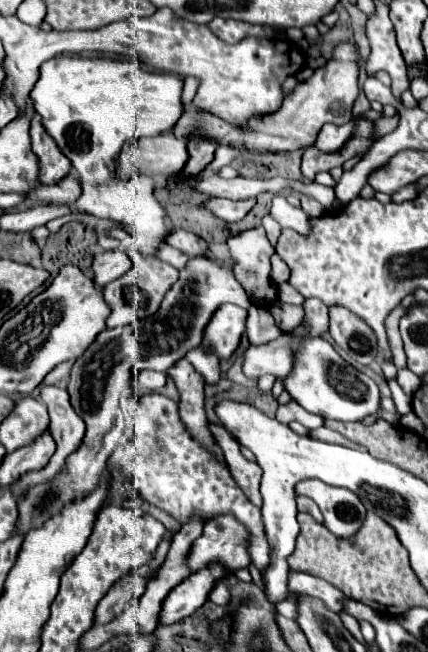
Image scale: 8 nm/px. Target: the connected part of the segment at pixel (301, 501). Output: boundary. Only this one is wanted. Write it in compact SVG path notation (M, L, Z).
M298 495L298 497L296 497L296 503L298 503L298 511L306 511L306 513L310 513L318 523L322 523L320 509L318 509L318 505L316 505L310 497L302 497L302 495Z

